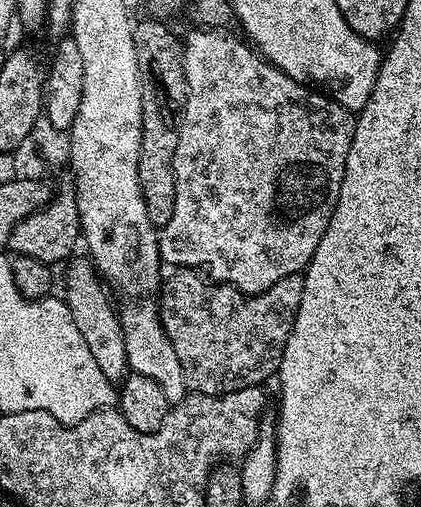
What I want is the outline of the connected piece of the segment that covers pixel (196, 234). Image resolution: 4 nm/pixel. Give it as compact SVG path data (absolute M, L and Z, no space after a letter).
M203 27L191 31L182 40L183 64L185 65L185 85L187 100L181 108L178 120L179 136L177 153L173 153L173 177L175 178L175 200L173 217L159 231L159 258L164 264L172 263L172 268L190 267L202 273L210 282L236 287L244 295L256 295L290 275L298 275L313 257L321 237L335 212L337 197L341 193L341 181L345 177L345 161L349 157L349 145L355 136L356 116L345 110L330 95L312 89L306 83L293 81L281 69L268 63L254 46L248 45L238 34L230 35L227 29Z

